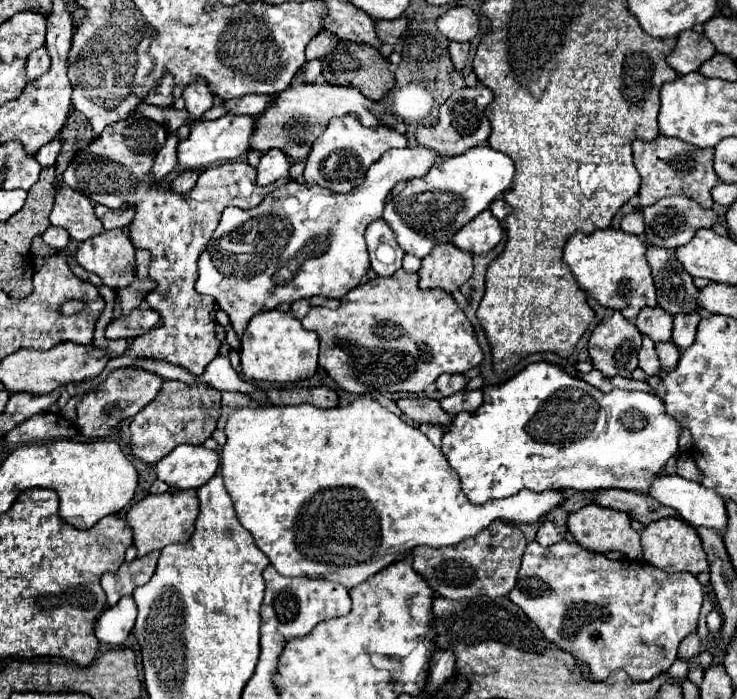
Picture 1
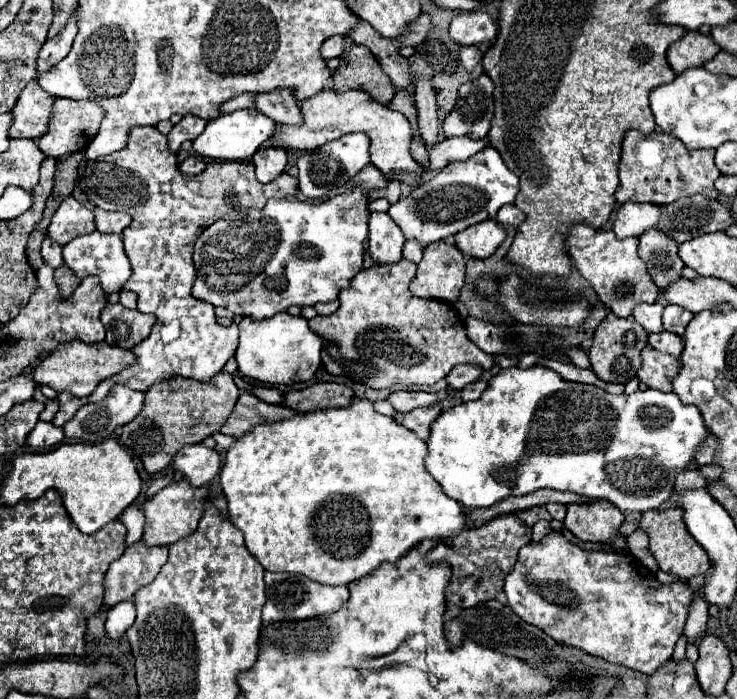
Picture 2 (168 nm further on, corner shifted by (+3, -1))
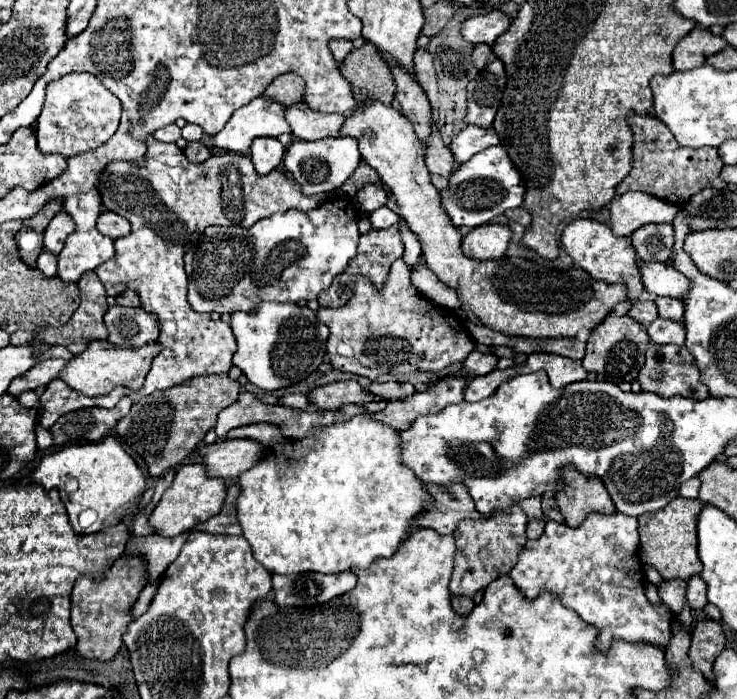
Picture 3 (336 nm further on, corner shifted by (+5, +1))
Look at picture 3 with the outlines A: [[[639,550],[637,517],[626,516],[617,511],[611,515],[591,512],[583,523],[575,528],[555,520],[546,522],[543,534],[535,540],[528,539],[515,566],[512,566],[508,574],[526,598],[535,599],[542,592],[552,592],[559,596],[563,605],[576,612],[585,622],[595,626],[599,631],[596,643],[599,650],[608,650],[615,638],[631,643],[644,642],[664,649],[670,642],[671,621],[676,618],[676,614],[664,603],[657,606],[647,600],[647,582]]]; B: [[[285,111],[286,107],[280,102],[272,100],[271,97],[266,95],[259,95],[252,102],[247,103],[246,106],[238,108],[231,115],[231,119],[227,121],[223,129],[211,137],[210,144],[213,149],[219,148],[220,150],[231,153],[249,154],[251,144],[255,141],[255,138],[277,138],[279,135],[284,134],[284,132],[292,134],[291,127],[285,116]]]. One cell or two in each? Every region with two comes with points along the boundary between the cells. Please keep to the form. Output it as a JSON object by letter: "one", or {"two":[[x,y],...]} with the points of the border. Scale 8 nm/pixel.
{"A":"one","B":"one"}

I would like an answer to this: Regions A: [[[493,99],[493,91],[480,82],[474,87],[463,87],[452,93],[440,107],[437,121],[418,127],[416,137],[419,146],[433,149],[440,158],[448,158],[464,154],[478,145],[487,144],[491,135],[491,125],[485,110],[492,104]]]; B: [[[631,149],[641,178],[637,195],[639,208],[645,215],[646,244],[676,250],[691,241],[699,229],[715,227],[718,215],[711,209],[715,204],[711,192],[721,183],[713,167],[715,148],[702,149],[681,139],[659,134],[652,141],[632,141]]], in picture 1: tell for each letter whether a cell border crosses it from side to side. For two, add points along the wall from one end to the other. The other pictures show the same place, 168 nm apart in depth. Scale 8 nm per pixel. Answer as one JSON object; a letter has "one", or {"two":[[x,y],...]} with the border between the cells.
{"A":"one","B":{"two":[[710,208],[705,208],[687,195],[671,195],[663,196],[643,210]]}}

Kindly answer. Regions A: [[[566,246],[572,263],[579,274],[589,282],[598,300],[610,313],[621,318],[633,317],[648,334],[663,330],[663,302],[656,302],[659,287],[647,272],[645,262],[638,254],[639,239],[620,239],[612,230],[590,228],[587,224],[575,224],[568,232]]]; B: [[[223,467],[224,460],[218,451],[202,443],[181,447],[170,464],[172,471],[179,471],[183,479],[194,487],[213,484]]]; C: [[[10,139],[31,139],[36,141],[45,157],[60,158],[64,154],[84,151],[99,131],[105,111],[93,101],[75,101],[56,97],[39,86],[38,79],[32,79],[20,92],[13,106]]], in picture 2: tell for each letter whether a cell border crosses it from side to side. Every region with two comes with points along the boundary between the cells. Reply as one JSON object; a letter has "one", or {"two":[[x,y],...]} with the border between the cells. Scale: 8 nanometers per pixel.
{"A":{"two":[[655,302],[639,303],[633,309],[632,316]]},"B":"one","C":{"two":[[56,97],[53,100],[46,132],[36,141]]}}

